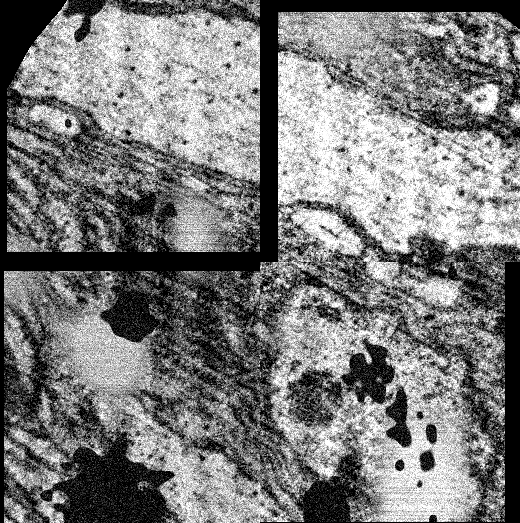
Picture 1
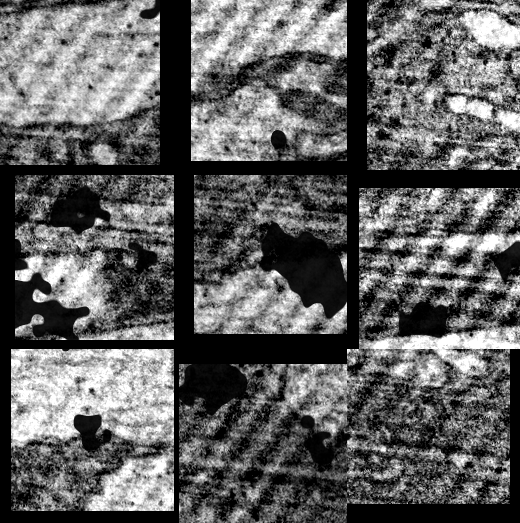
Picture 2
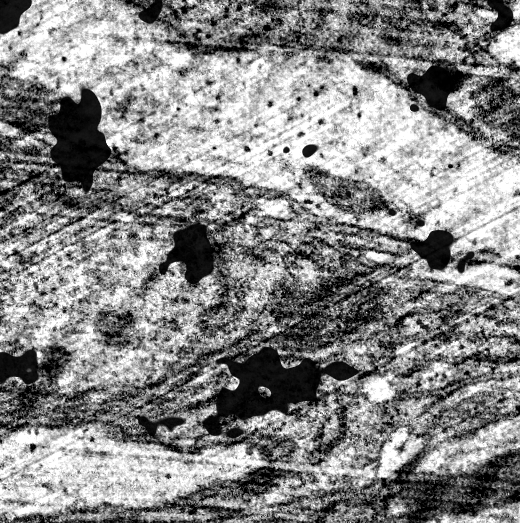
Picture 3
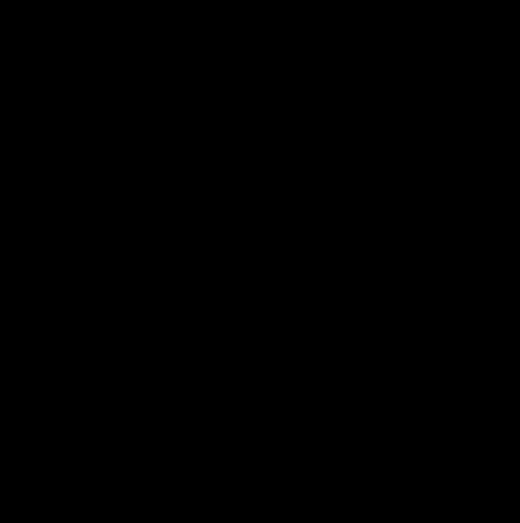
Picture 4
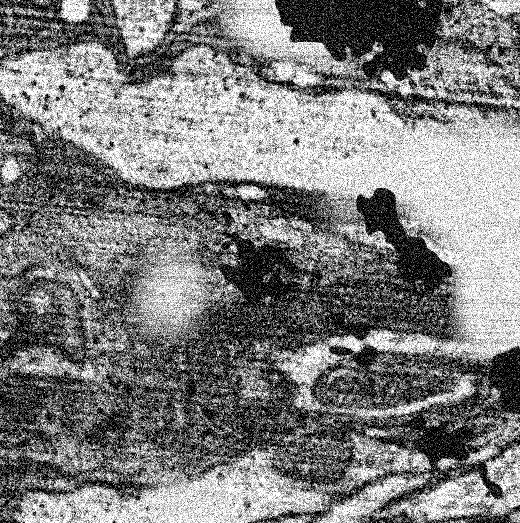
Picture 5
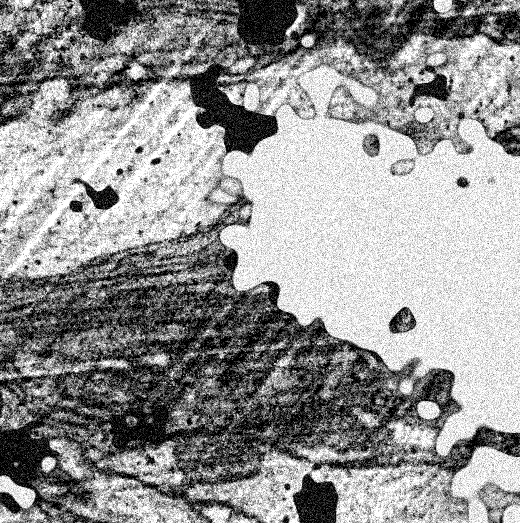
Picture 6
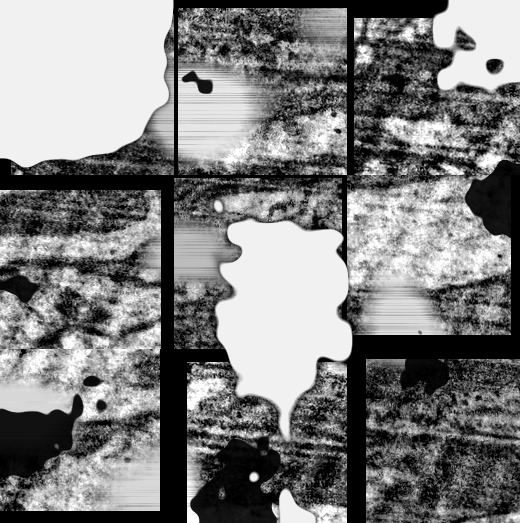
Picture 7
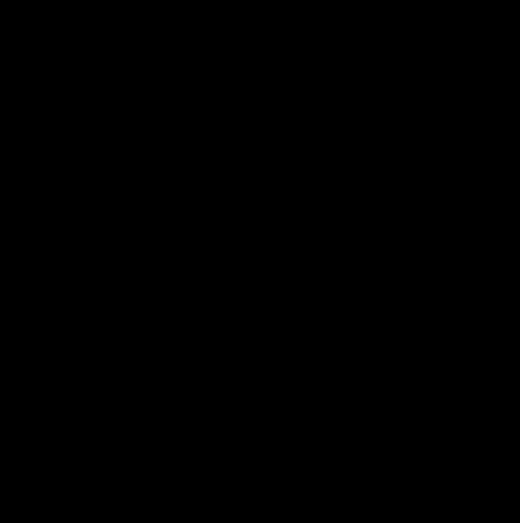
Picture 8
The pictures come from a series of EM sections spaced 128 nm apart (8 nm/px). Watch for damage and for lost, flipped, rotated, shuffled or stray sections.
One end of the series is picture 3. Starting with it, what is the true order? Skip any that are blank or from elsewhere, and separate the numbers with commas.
3, 1, 6, 5, 7, 2

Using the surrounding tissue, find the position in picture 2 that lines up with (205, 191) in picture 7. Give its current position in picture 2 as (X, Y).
(403, 9)

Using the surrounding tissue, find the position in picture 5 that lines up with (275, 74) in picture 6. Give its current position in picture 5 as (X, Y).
(244, 74)

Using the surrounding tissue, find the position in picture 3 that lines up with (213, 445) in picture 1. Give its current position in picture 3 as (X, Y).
(197, 431)

